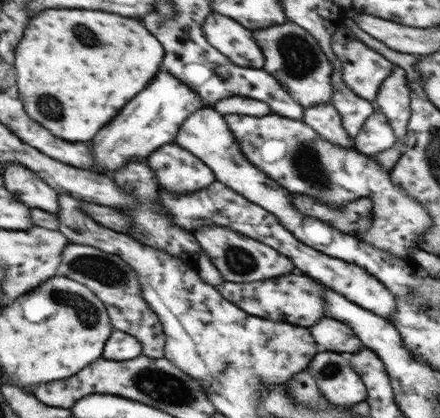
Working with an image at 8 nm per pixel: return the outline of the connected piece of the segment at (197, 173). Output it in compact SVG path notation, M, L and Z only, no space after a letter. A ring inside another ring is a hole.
M175 142L165 144L156 149L154 154L150 154L148 166L156 172L156 178L160 172L158 186L178 194L196 192L216 180L215 174L206 163L194 158L194 153Z

